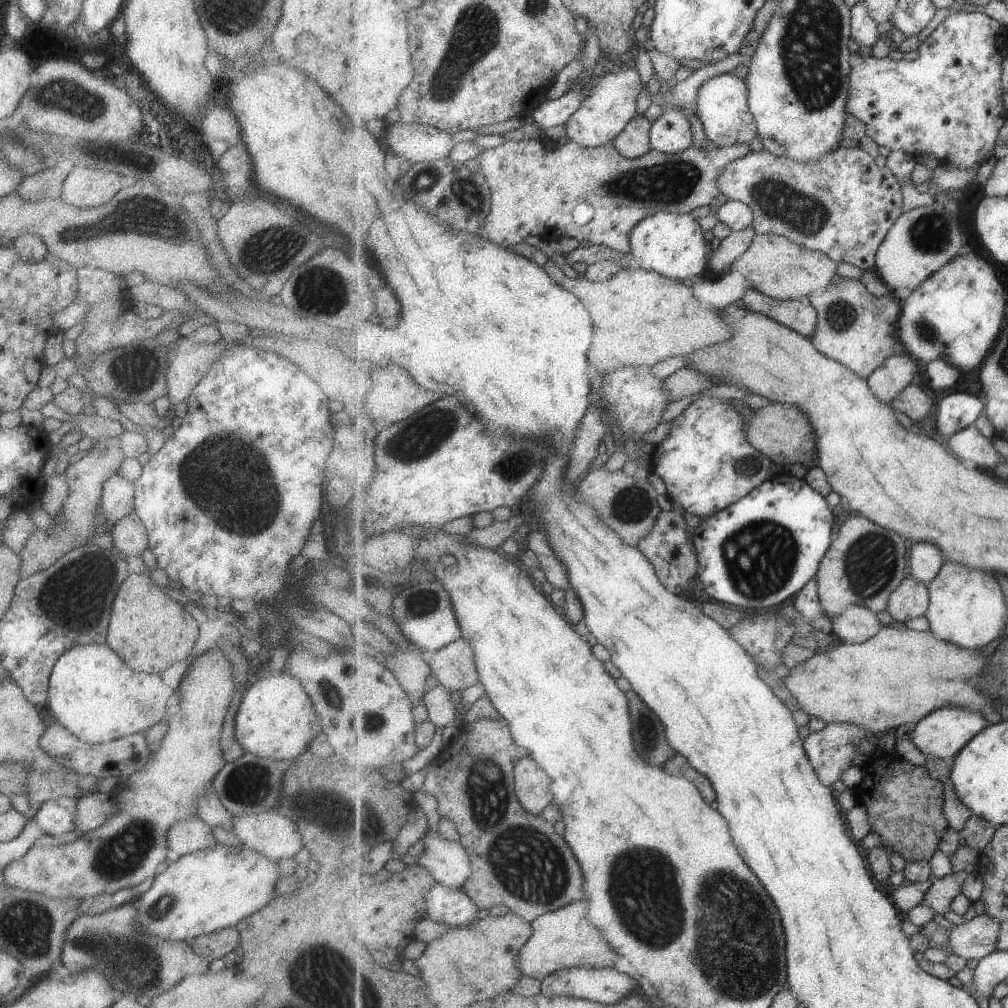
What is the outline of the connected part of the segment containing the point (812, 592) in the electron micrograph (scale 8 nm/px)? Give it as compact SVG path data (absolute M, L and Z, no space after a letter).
M812 578L793 599L797 610L817 629L823 632L833 633L833 622L821 604L819 596L818 580Z

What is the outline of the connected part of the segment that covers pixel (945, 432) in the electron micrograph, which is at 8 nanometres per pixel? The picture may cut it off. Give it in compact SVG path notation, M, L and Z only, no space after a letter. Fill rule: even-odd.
M955 392L945 395L938 403L936 426L943 436L953 436L964 428L973 425L973 422L986 410L986 399L973 396L967 392Z

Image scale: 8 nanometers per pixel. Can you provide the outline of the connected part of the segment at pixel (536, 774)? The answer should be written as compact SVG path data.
M533 757L522 758L514 768L516 792L521 804L535 816L541 816L553 794L549 790L551 778Z

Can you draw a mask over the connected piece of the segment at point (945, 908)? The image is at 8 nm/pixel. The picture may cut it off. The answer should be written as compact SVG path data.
M954 871L943 878L933 879L930 889L927 891L923 905L932 908L943 916L951 910L951 903L961 894L962 876L955 876Z

